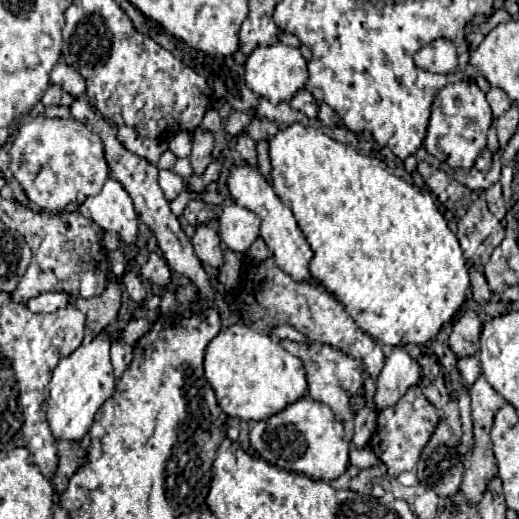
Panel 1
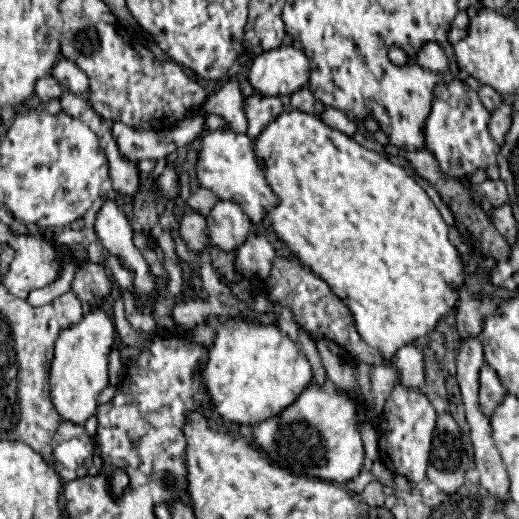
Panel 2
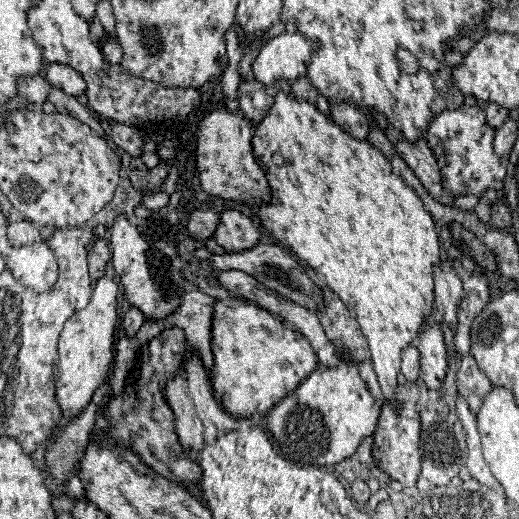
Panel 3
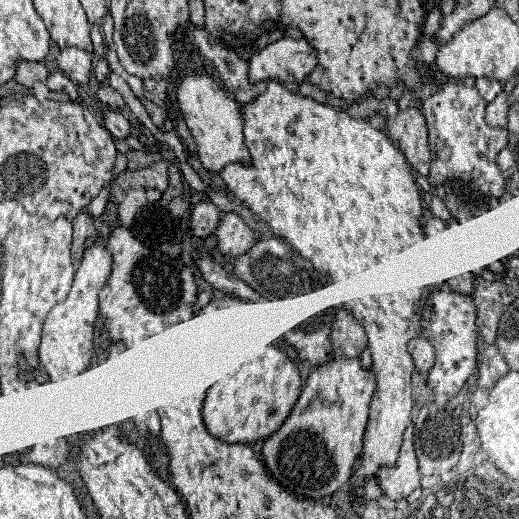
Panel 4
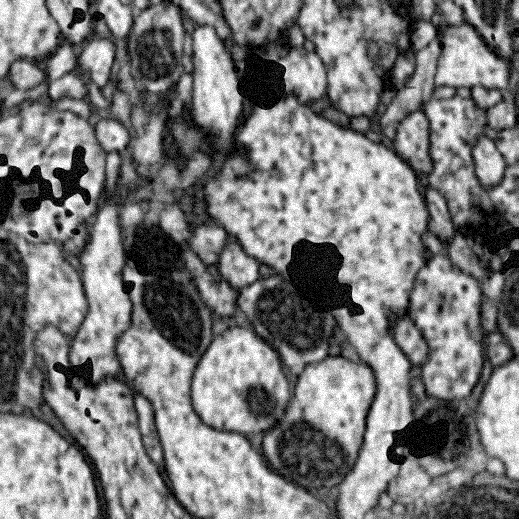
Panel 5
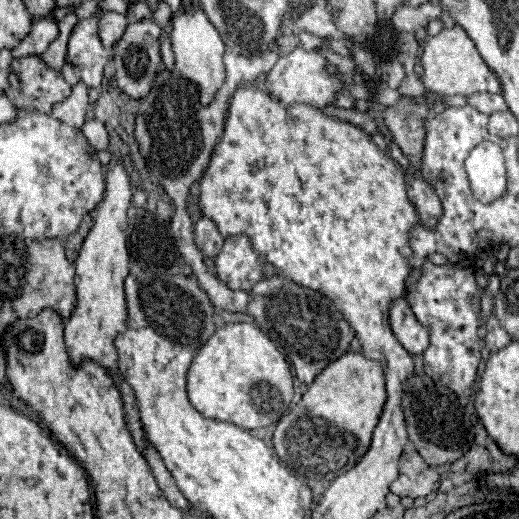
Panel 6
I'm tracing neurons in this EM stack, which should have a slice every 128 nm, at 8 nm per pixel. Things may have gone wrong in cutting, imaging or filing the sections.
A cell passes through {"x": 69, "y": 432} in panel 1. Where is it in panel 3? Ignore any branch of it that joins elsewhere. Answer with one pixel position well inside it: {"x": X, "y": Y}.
{"x": 87, "y": 340}

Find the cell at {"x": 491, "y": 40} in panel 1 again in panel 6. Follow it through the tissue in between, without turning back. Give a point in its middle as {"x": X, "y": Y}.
{"x": 452, "y": 66}

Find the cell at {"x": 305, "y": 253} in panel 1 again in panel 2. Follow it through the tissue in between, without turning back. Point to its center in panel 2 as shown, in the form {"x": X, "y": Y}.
{"x": 225, "y": 163}

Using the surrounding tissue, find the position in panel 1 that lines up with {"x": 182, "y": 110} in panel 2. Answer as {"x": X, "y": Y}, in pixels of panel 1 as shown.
{"x": 186, "y": 111}

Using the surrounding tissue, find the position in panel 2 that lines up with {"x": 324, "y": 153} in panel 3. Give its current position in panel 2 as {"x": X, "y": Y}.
{"x": 327, "y": 153}

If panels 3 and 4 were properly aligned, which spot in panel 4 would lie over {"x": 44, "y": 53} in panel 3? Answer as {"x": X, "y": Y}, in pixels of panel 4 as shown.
{"x": 57, "y": 43}

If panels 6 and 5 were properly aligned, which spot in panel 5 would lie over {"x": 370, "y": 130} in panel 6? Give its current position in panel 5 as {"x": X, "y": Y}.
{"x": 371, "y": 130}

